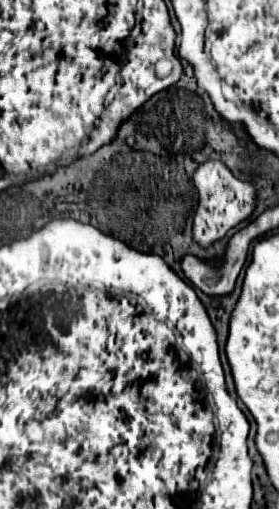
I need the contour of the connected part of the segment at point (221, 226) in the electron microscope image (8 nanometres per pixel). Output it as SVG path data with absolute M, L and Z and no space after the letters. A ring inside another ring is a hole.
M207 160L197 166L191 176L193 186L199 194L199 204L193 218L193 242L199 248L209 248L221 240L231 228L247 220L257 204L257 190L253 184L237 180L221 160Z

